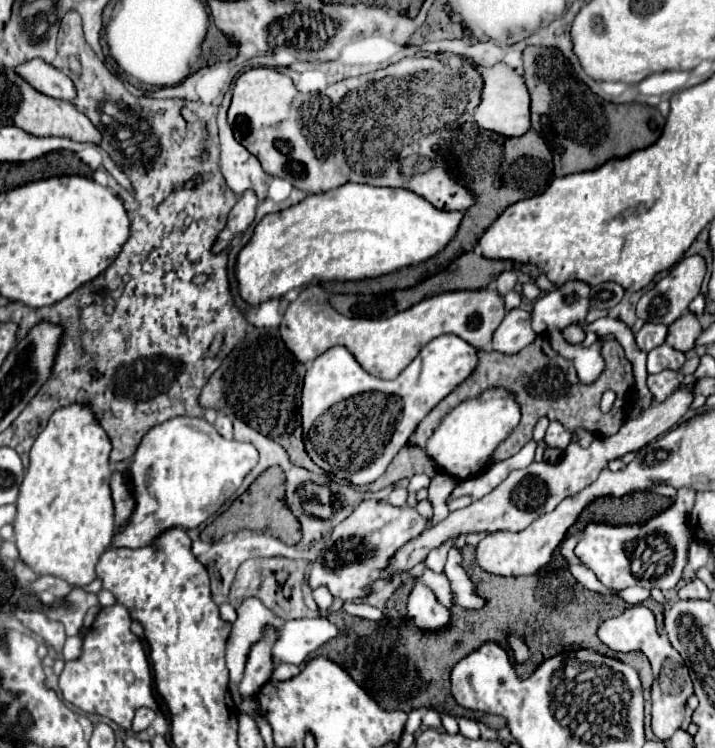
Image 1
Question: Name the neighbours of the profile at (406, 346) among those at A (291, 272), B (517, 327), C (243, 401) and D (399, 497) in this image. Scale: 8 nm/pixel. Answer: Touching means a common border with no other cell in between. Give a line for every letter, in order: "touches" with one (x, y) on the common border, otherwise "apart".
A: touches (311, 281)
B: touches (496, 329)
C: touches (290, 350)
D: apart

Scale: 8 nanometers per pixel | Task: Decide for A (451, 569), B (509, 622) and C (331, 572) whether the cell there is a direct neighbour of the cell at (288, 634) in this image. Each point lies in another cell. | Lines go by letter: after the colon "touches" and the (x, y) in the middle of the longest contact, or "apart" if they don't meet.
A: apart
B: touches (335, 625)
C: apart

